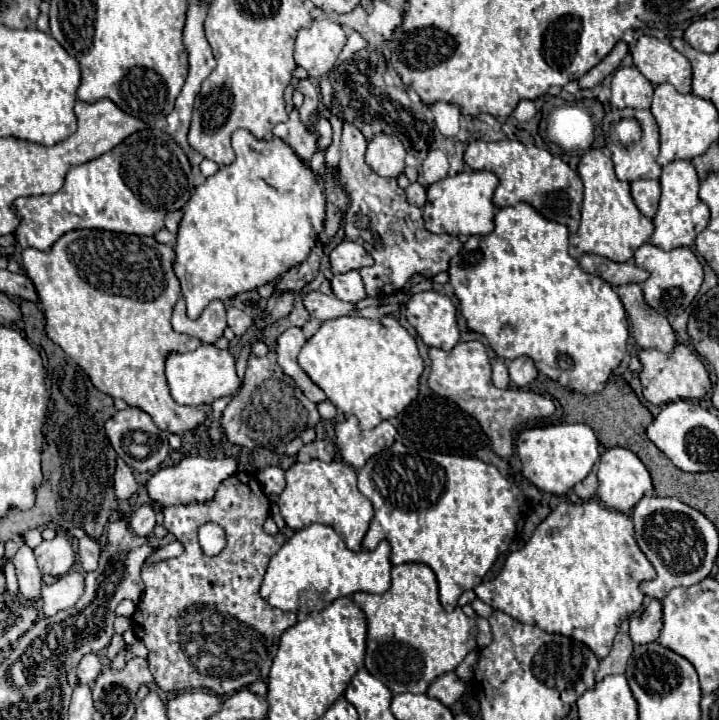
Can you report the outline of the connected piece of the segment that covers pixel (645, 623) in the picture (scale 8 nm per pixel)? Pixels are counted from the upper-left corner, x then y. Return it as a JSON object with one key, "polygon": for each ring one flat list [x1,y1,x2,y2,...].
{"polygon":[[651,600,651,604,635,614,629,622,629,636,633,640,633,644,643,646,649,642,655,642,659,632,663,626,663,616,661,616,661,602,659,600]]}

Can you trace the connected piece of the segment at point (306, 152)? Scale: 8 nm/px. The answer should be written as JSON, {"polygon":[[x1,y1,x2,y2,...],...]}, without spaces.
{"polygon":[[293,110,289,114,287,122,281,122,281,124,277,124,273,128,273,136,283,138,299,154,299,158,303,158,305,162,309,162,311,156,317,152,319,134,315,130,315,124,317,124,319,116,321,116,321,112,311,114,309,122,303,122,301,116,299,116,299,112]]}

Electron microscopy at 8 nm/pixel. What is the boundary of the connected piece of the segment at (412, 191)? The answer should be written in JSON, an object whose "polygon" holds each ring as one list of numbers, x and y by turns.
{"polygon":[[419,182,409,184,409,188,405,190,405,194,407,194,407,202,413,204,413,206,417,206,417,208,423,208,425,202,427,202,427,198,425,198,425,188,423,188]]}

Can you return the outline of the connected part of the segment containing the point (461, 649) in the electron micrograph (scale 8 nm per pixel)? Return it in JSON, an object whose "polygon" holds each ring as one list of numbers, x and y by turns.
{"polygon":[[407,562,393,566,391,588,385,594,355,592,353,600,367,618,365,668,393,694,423,694,439,674,453,672,461,660,477,648,475,620,469,618,461,606,451,614,443,610,435,574,425,564]]}

